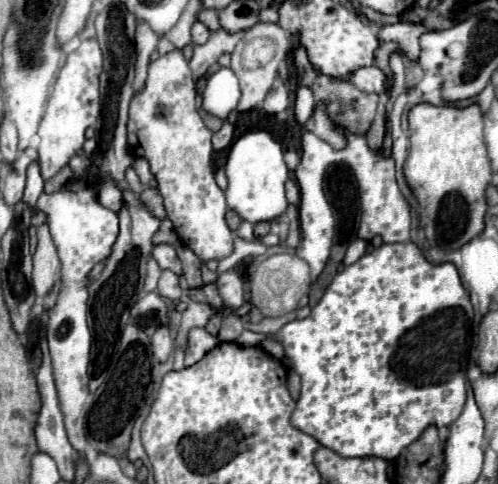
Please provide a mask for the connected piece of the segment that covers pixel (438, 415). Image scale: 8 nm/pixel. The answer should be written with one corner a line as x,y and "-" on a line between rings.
393,243
393,245
381,245
373,249
371,253
365,253
361,259
357,259
353,265
347,265
341,273
335,275
331,285
327,287
323,299
313,307
311,315
301,321
291,321
271,339
279,341
285,349
285,359
291,361
291,367
301,377
301,395
297,399
295,411
291,415
291,425
301,429
303,433
315,437
323,447
333,449
341,457
381,457
381,459
395,459
407,445
419,439
419,435
429,427
447,427
451,425
465,405
465,371
469,363
469,343
471,341
471,327
473,325
473,307
469,301
467,291
461,285
461,277
451,263
443,265
431,265
425,261
423,253
415,243

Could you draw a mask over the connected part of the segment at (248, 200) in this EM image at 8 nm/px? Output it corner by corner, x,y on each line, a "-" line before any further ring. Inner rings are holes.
249,131
241,135
233,145
225,165
227,173
227,207
233,209
243,221
261,223
285,217
285,181
289,179
289,169
284,161
282,145
268,131

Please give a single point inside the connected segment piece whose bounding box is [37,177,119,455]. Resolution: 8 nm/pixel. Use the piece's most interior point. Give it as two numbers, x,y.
83,230

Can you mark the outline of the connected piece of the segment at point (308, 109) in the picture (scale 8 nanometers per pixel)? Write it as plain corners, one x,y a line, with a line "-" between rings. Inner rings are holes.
301,85
299,91
297,91
297,95
295,95
295,117
297,117
299,123
305,123
311,117
313,105
315,105
313,91
309,87

